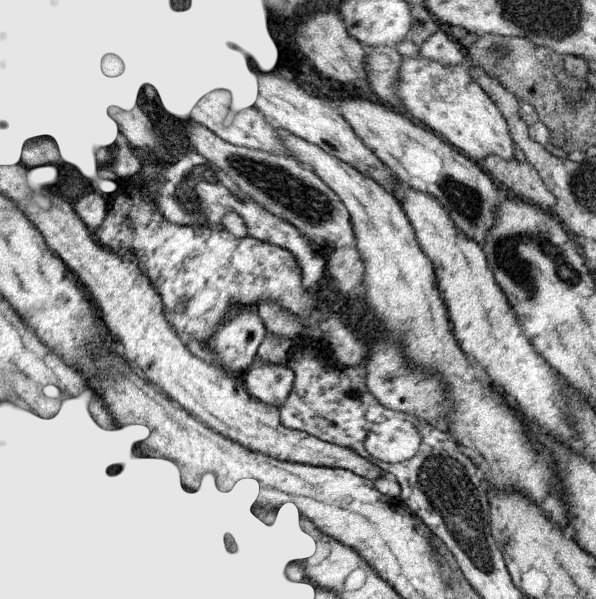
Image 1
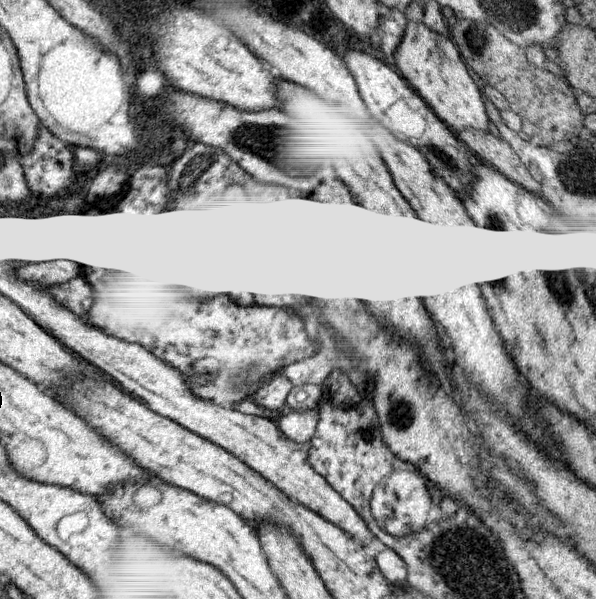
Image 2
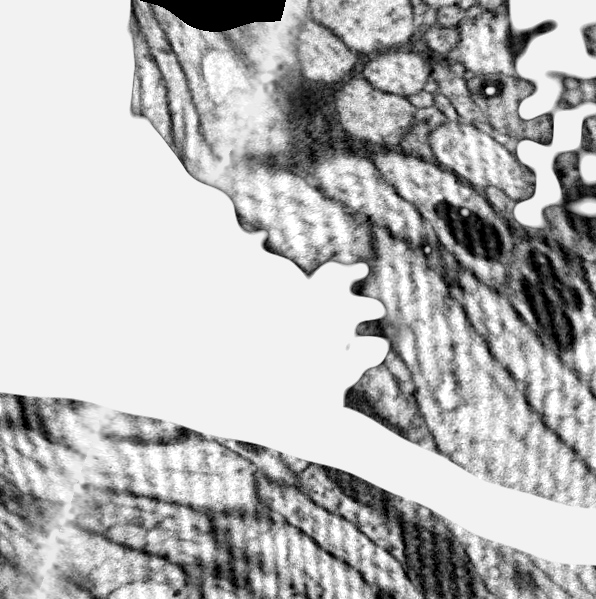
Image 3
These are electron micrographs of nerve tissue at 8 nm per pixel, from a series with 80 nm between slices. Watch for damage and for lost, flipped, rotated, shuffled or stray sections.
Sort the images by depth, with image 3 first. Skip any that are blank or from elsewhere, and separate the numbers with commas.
3, 1, 2

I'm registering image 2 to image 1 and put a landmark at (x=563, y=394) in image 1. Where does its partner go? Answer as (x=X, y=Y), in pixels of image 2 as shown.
(x=574, y=442)

